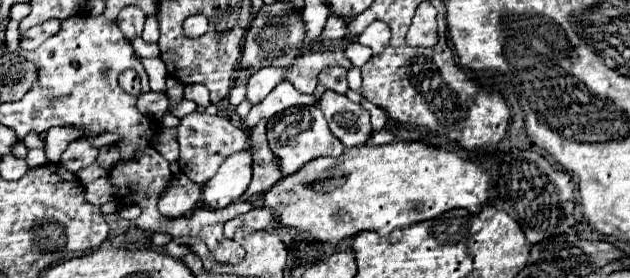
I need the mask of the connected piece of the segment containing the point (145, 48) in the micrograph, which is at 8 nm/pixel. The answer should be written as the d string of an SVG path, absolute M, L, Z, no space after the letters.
M141 37L133 39L133 49L141 55L141 57L159 57L159 47L157 45L151 45L151 43L145 43Z

